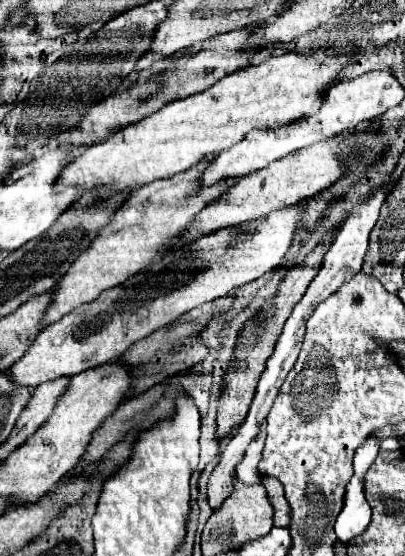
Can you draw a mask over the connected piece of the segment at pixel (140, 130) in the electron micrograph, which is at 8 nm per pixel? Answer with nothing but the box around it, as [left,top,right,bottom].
[56,53,348,199]

